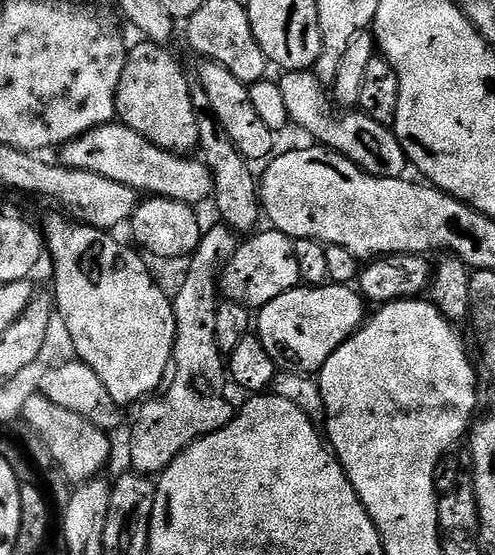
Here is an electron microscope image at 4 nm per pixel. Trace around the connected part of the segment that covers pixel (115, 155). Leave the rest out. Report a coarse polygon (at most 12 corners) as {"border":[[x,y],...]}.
{"border":[[120,123],[60,146],[65,168],[194,207],[213,196],[200,159]]}

